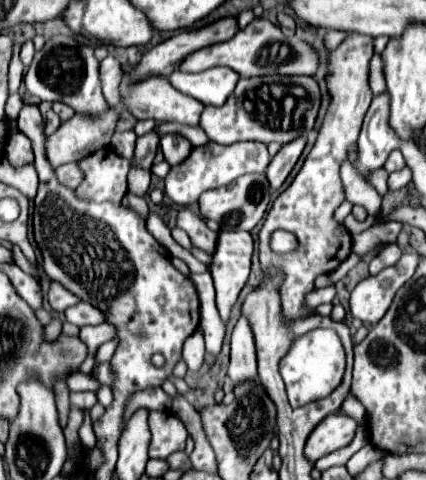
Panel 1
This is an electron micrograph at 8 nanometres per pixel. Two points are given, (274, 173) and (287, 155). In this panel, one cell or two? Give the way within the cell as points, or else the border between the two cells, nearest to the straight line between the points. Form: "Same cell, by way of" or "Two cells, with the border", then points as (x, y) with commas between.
Same cell, by way of (274, 172)

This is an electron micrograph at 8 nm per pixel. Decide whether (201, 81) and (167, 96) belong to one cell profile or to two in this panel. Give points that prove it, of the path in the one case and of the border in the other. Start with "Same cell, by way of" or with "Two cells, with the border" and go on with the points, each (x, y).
Two cells, with the border (168, 77), (169, 83), (178, 92), (196, 98), (196, 100), (200, 100), (205, 105)

